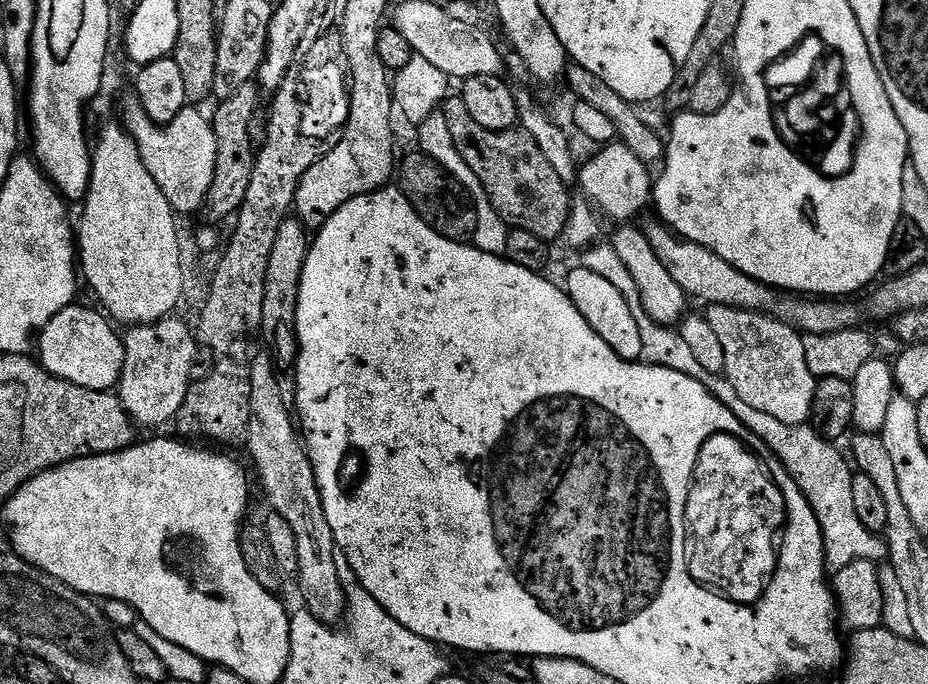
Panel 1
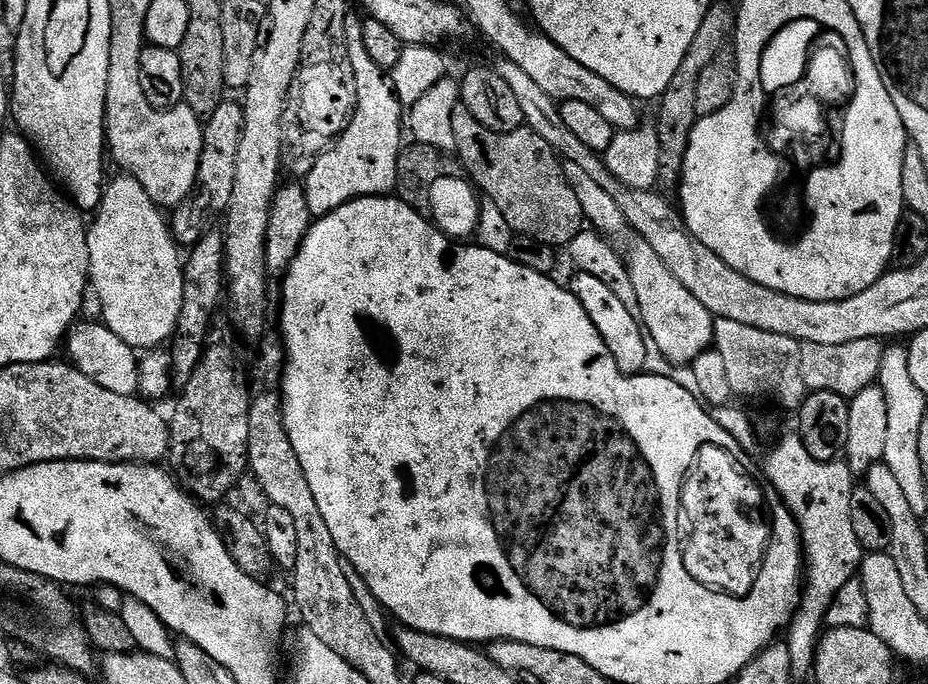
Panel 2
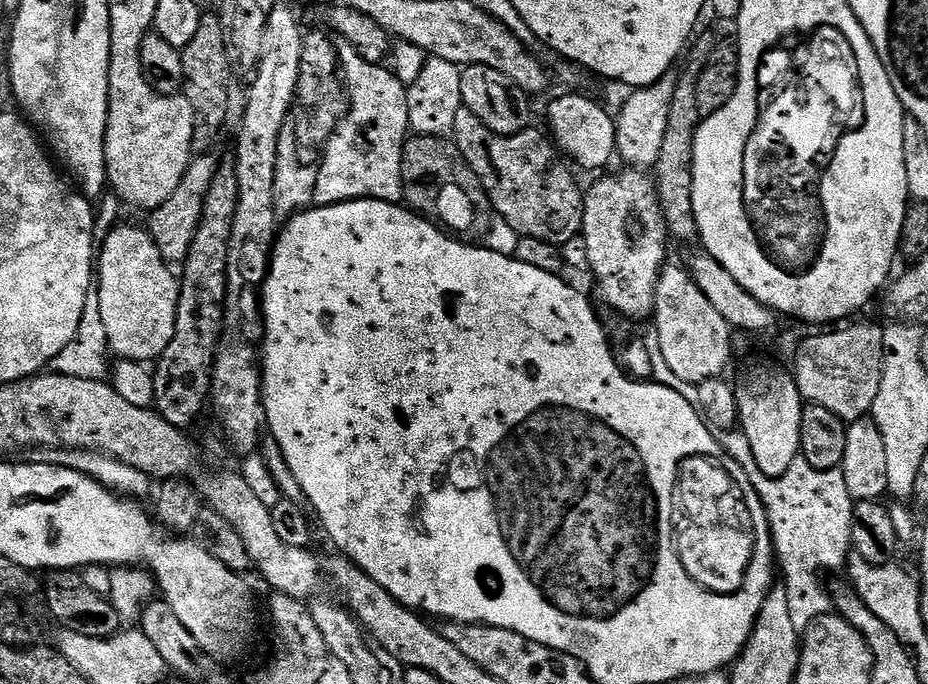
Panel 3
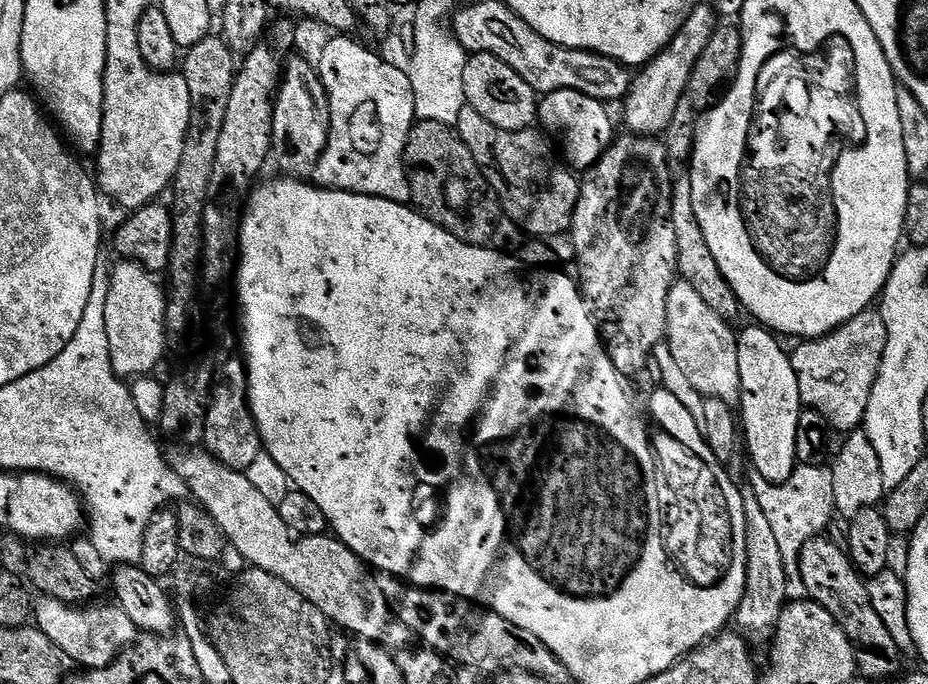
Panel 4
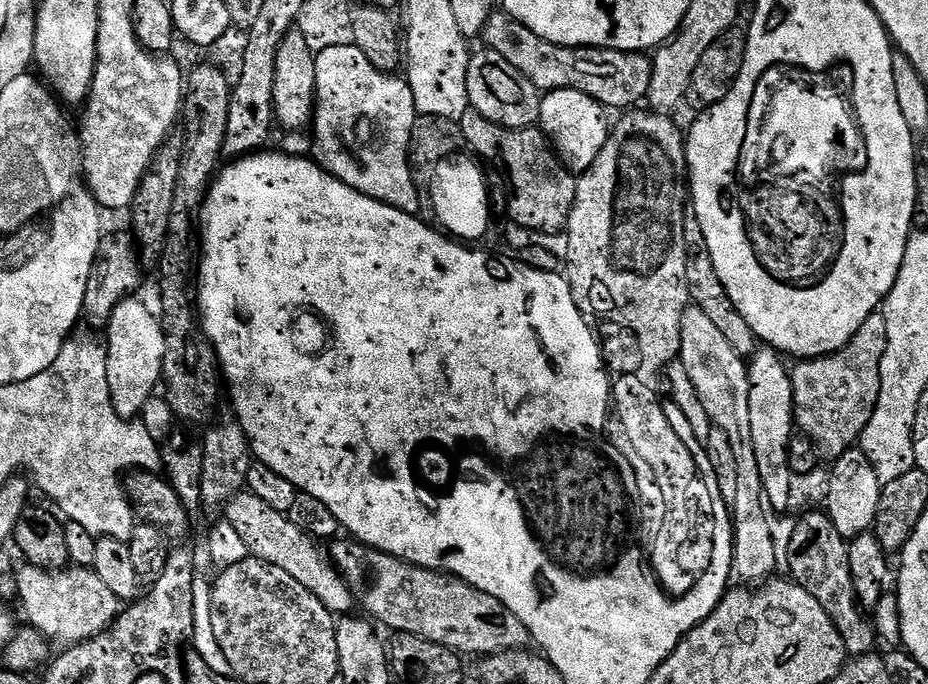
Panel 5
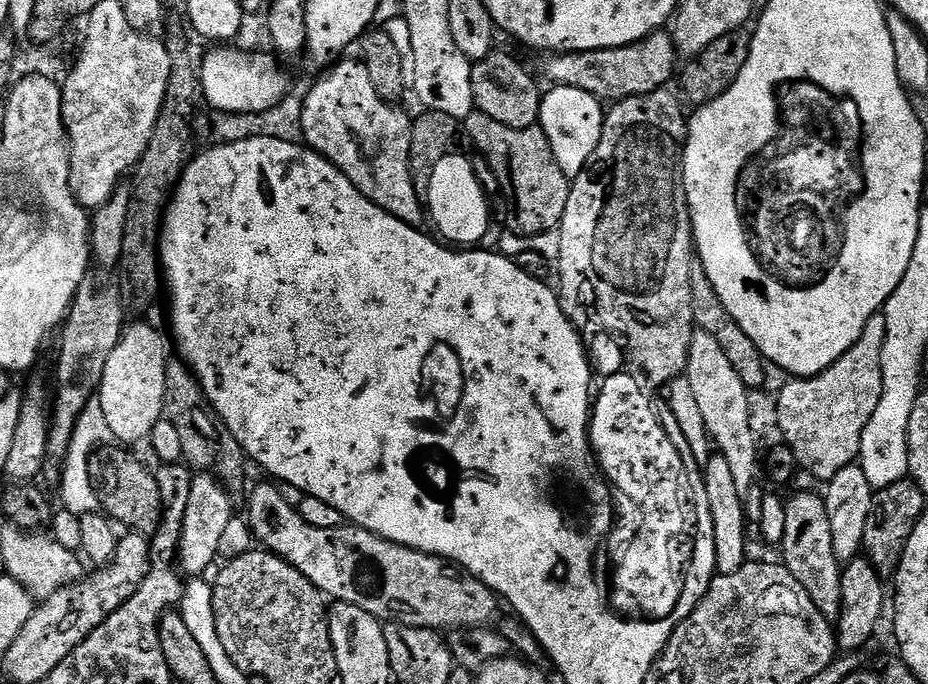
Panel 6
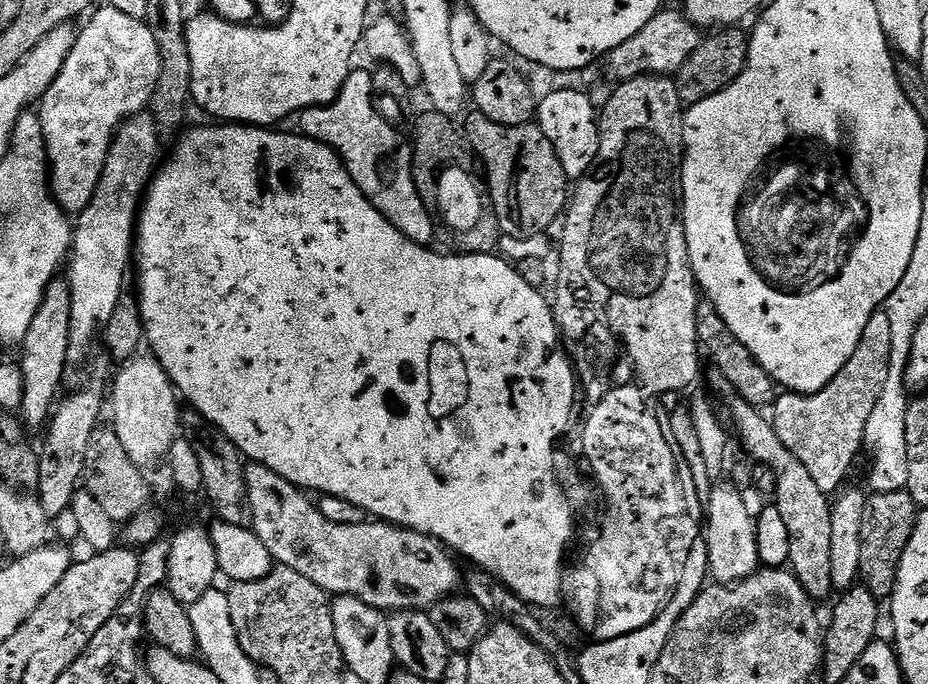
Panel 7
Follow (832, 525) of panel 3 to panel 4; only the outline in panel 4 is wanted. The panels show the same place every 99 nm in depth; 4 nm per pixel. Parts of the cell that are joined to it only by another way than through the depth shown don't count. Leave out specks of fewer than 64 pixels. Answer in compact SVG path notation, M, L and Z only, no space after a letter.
M819 463L797 467L796 473L779 486L760 486L756 488L756 497L762 506L766 518L774 529L774 538L778 542L778 550L782 554L782 562L786 566L789 581L796 582L800 578L800 555L806 542L825 535L829 530L828 523L836 512L834 502L834 478L831 467L820 468Z

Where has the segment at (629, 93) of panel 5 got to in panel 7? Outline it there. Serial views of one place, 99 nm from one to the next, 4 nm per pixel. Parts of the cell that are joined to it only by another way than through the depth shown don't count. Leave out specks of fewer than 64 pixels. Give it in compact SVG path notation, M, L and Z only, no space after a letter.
M671 6L665 7L654 18L650 18L650 22L646 22L646 26L642 26L642 30L634 34L634 38L622 42L622 46L608 53L608 76L612 82L633 80L639 76L671 77L679 72L686 58L690 58L690 54L698 50L701 39L701 29L697 28L683 11L676 9L675 12Z

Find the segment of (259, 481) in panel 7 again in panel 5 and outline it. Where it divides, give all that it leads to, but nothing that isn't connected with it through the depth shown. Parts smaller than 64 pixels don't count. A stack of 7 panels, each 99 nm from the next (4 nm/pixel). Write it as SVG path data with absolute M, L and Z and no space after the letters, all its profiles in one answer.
M336 538L331 541L330 559L340 577L348 585L352 592L352 599L357 605L365 608L363 611L377 625L392 628L393 633L409 632L418 634L430 642L438 642L438 646L446 646L452 652L461 657L489 656L495 652L500 652L503 648L523 648L527 649L530 644L530 637L526 626L506 610L498 598L470 586L464 580L458 580L455 576L450 576L442 572L435 572L429 568L419 568L413 564L407 564L405 560L394 558L385 552L374 550L370 546L360 543L359 540L351 538Z

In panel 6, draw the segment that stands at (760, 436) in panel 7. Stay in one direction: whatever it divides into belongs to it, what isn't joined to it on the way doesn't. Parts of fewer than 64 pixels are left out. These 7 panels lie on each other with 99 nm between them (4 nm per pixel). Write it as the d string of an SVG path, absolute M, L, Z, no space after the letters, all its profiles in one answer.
M800 492L797 496L787 497L786 534L782 551L782 563L798 578L798 586L810 594L810 602L830 622L840 619L842 610L842 562L834 554L834 537L830 535L830 518L826 514L823 495Z

